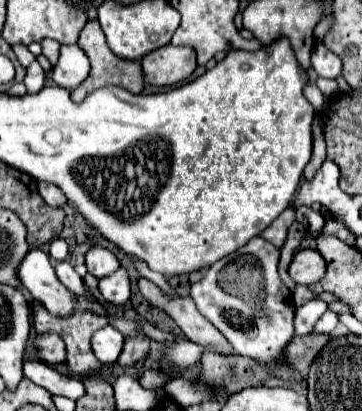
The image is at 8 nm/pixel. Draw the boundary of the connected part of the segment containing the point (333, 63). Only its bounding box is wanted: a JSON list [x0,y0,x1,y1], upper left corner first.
[312,42,342,78]

